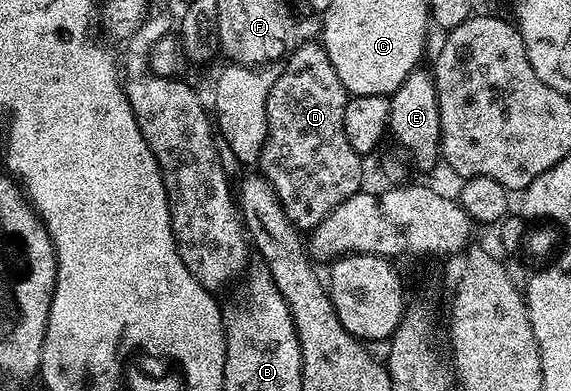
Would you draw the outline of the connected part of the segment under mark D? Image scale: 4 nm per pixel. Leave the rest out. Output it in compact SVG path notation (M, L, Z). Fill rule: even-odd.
M314 41L303 42L284 58L285 70L282 68L278 72L271 95L267 95L267 139L259 158L260 172L269 181L287 219L291 219L291 223L302 231L312 231L323 219L327 219L327 215L331 215L331 211L335 211L335 207L363 189L362 154L356 153L351 143L347 143L347 131L343 131L343 111L350 94L346 93L339 75L335 75L335 67L331 67L324 44Z

